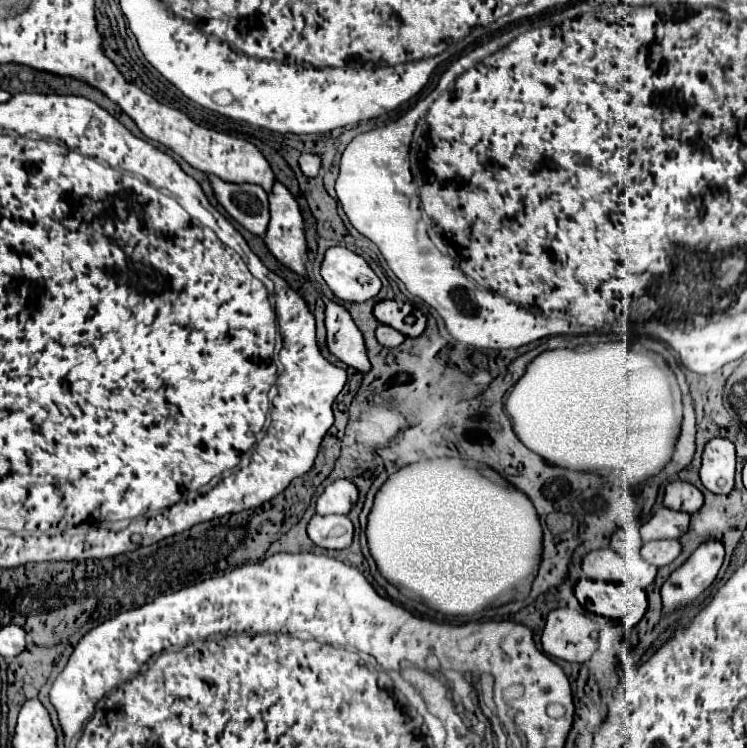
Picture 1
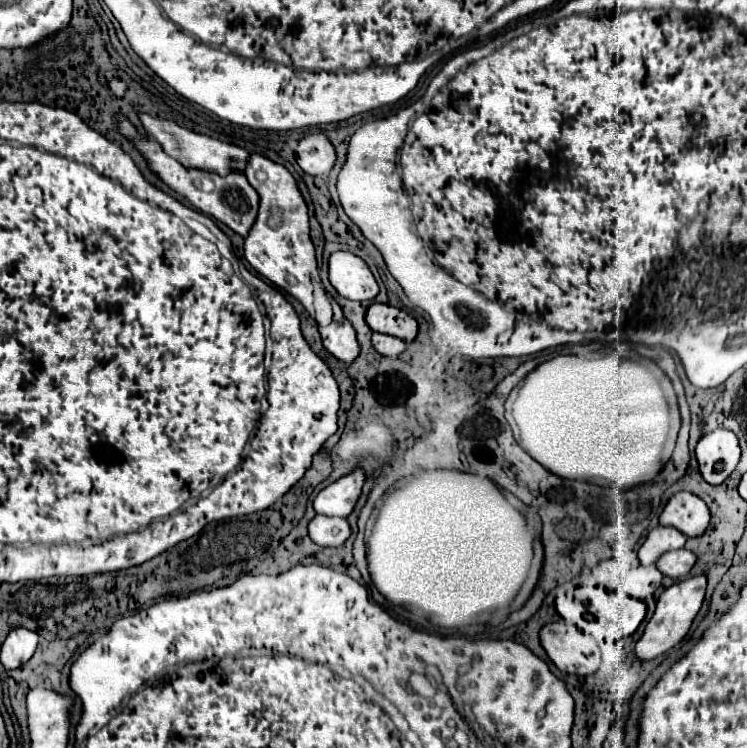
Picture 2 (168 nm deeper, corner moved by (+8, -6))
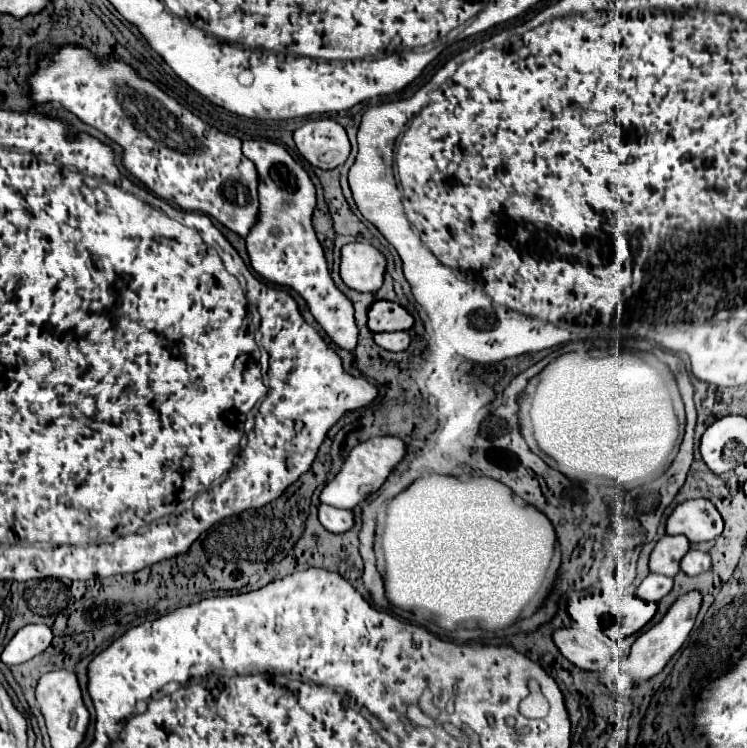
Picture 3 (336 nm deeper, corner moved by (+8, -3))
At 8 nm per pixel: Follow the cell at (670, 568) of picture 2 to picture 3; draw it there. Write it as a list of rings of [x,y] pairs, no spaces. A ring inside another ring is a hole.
[[[690,549],[688,555],[682,557],[680,567],[682,567],[682,573],[686,573],[686,575],[700,575],[710,569],[710,555],[702,553],[698,549]]]

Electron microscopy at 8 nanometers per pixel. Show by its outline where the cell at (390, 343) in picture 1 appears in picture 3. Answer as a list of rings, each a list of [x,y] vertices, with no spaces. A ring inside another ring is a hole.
[[[398,331],[398,333],[374,333],[374,341],[378,347],[386,351],[404,351],[410,345],[410,335],[408,331]]]

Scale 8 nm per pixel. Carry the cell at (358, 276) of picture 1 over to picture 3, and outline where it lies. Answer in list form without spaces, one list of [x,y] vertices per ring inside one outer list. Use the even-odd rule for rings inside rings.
[[[348,243],[340,253],[342,281],[362,293],[374,293],[382,287],[386,259],[378,249],[366,243]]]

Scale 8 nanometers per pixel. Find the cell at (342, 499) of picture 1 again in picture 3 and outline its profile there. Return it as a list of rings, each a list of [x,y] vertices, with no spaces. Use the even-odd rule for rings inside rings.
[[[372,437],[360,445],[356,445],[348,459],[344,461],[340,473],[322,489],[320,503],[338,507],[338,509],[352,509],[360,501],[364,501],[370,493],[374,493],[388,477],[388,473],[396,467],[396,463],[404,457],[404,443],[398,437]]]

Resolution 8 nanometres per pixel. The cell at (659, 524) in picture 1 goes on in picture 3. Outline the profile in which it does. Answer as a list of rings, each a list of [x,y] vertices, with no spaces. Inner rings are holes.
[[[664,535],[650,553],[650,571],[666,577],[674,577],[680,567],[680,559],[690,549],[690,541],[680,535]]]

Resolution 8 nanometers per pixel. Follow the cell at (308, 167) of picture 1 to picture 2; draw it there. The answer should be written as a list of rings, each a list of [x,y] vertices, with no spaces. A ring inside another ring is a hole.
[[[306,134],[296,146],[298,166],[312,176],[324,176],[336,164],[336,148],[324,134]]]

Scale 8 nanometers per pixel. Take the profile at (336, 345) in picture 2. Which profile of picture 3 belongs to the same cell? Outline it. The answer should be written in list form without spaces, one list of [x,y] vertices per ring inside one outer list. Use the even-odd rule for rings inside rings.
[[[244,141],[242,151],[256,165],[260,193],[258,221],[246,237],[246,249],[252,269],[270,283],[294,289],[308,303],[310,313],[326,331],[326,335],[338,347],[352,351],[358,341],[354,309],[350,299],[334,285],[326,269],[324,251],[312,229],[312,211],[316,203],[312,203],[314,199],[310,197],[316,195],[316,189],[308,173],[290,157],[290,153],[282,145],[270,141]]]

